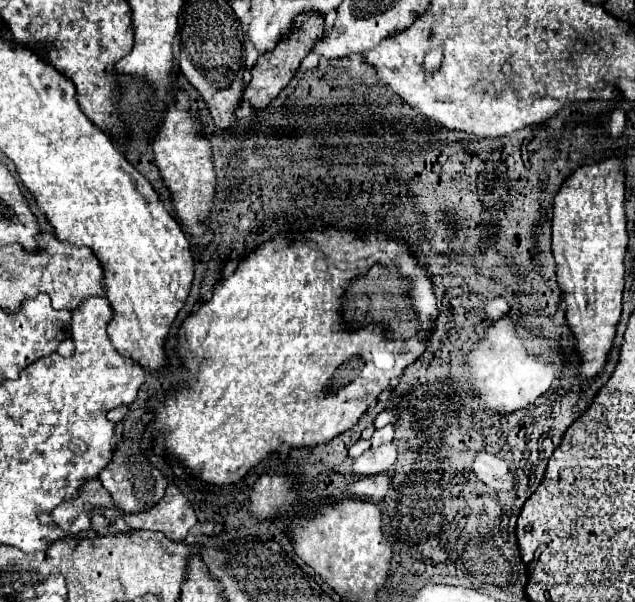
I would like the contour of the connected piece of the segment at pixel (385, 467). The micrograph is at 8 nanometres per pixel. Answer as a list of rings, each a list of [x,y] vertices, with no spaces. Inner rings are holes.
[[[385,442],[379,448],[369,448],[365,454],[361,454],[353,462],[353,470],[357,474],[365,474],[365,476],[383,474],[383,472],[391,470],[395,460],[397,460],[397,446],[395,446],[395,442]]]

